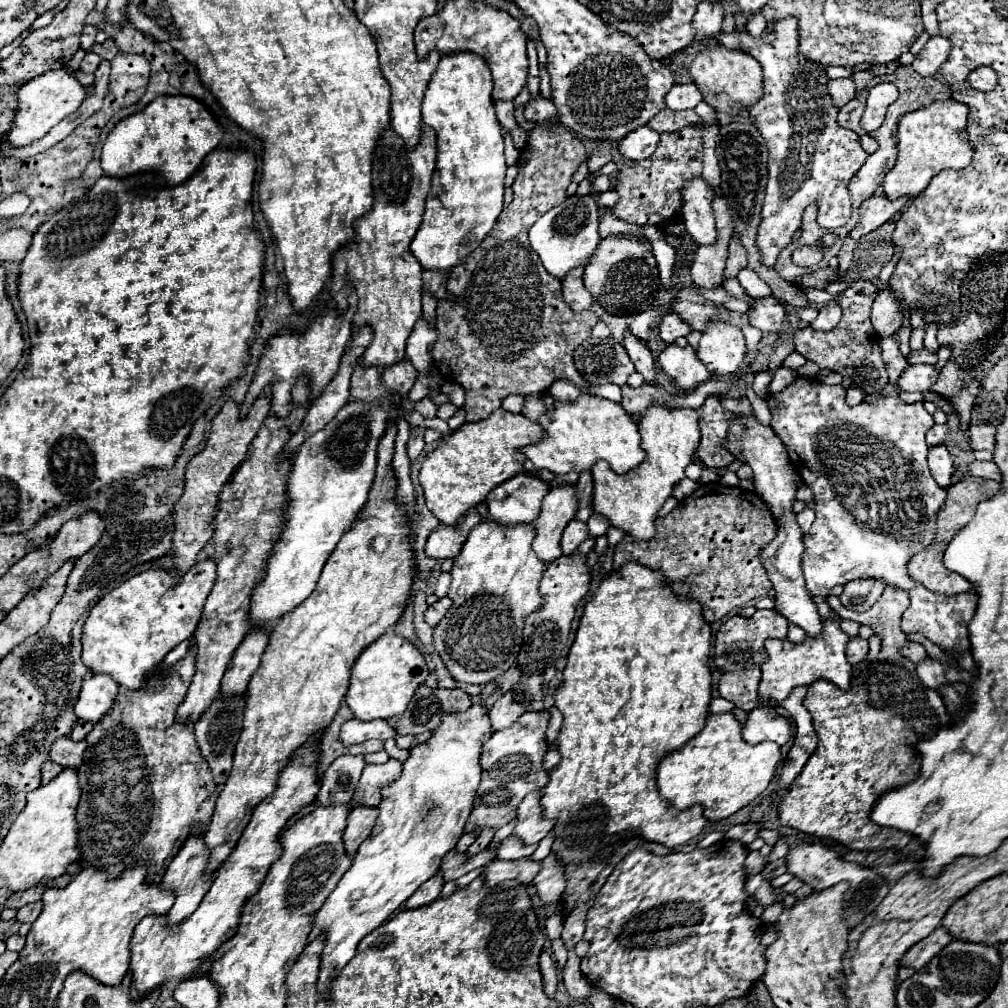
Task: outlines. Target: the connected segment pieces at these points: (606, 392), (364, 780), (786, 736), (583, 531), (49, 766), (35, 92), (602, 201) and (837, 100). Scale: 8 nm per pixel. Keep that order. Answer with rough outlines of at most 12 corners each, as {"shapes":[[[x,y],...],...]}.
{"shapes":[[[591,385],[593,395],[614,403],[622,401],[617,385]],[[402,763],[366,765],[352,801],[378,807],[380,791],[396,781]],[[752,709],[744,741],[790,741],[790,721],[768,709]],[[572,519],[560,541],[562,553],[572,555],[586,537],[588,525]],[[54,761],[42,765],[42,785],[62,771]],[[48,71],[18,89],[6,139],[42,139],[82,105],[78,71]],[[613,189],[599,193],[598,206],[612,209],[618,194]],[[830,79],[828,95],[836,107],[856,97],[852,79]]]}

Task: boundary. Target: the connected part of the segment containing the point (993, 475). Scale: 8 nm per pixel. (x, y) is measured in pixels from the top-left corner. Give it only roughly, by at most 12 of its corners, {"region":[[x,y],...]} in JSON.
{"region":[[972,461],[970,475],[1002,481],[994,461]]}

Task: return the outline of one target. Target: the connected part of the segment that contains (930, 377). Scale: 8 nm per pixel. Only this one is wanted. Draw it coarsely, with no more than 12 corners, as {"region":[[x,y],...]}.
{"region":[[908,365],[898,379],[902,391],[928,393],[938,371],[932,365]]}

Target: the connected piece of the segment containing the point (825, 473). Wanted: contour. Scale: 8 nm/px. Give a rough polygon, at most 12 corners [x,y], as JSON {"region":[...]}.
{"region":[[798,377],[770,427],[814,491],[812,595],[880,579],[900,629],[970,651],[978,595],[906,563],[946,491],[922,403]]}

